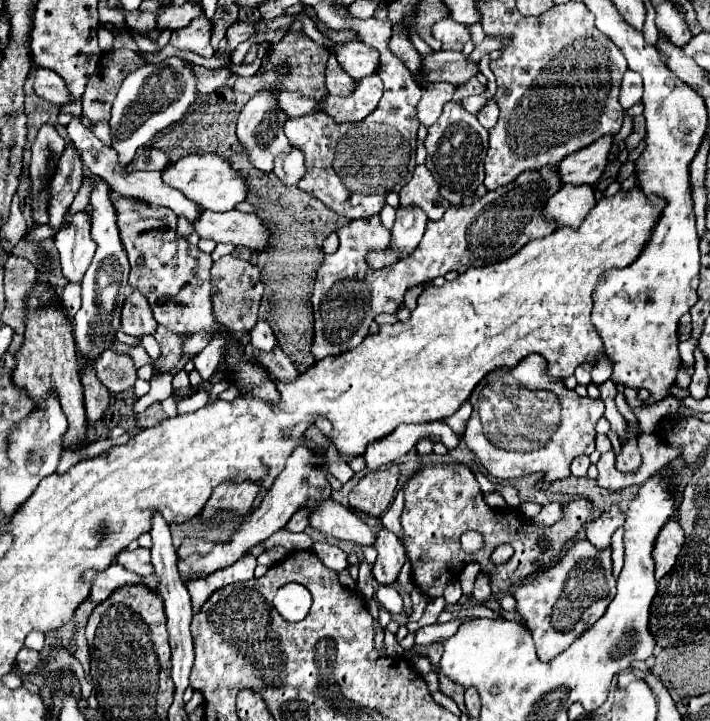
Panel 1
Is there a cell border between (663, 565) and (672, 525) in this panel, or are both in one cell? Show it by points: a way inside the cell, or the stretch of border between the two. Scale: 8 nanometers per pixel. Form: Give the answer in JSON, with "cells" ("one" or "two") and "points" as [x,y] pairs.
{"cells":"one","points":[[668,547]]}

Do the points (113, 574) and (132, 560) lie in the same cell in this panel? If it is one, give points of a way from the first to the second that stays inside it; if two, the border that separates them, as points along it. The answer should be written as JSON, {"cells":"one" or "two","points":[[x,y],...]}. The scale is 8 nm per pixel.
{"cells":"two","points":[[117,560],[121,566],[124,566],[128,571],[133,571],[136,575],[149,577],[155,574]]}

